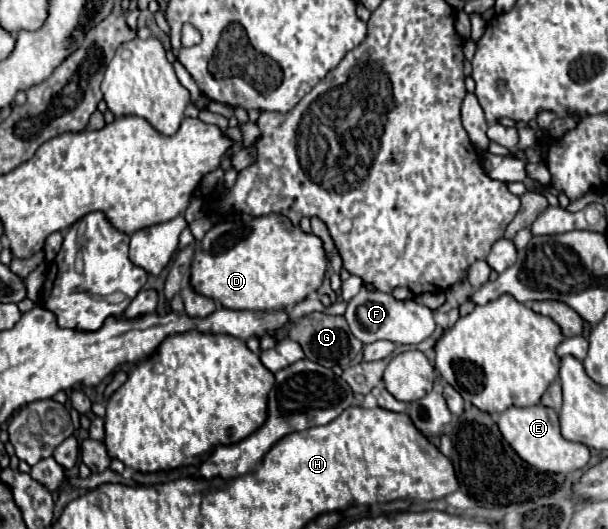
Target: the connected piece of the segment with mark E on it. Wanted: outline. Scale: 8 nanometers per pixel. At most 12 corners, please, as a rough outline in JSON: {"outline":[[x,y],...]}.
{"outline":[[545,405],[509,407],[499,431],[549,473],[583,469],[589,447],[563,439]]}

